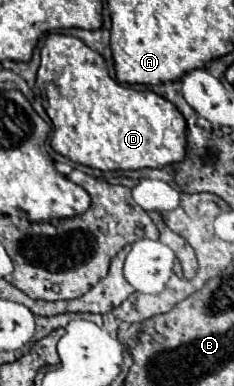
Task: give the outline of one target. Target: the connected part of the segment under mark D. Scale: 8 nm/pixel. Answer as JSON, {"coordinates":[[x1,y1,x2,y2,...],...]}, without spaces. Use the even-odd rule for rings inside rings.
{"coordinates":[[50,33,46,37,36,83,40,87,42,105,54,125,50,145,56,153,74,163,88,165,100,171,130,171,172,165,182,161,186,155,186,119,182,117,182,113,154,91,134,91,132,87,118,85,114,79,110,79,104,57,78,37,62,33]]}

